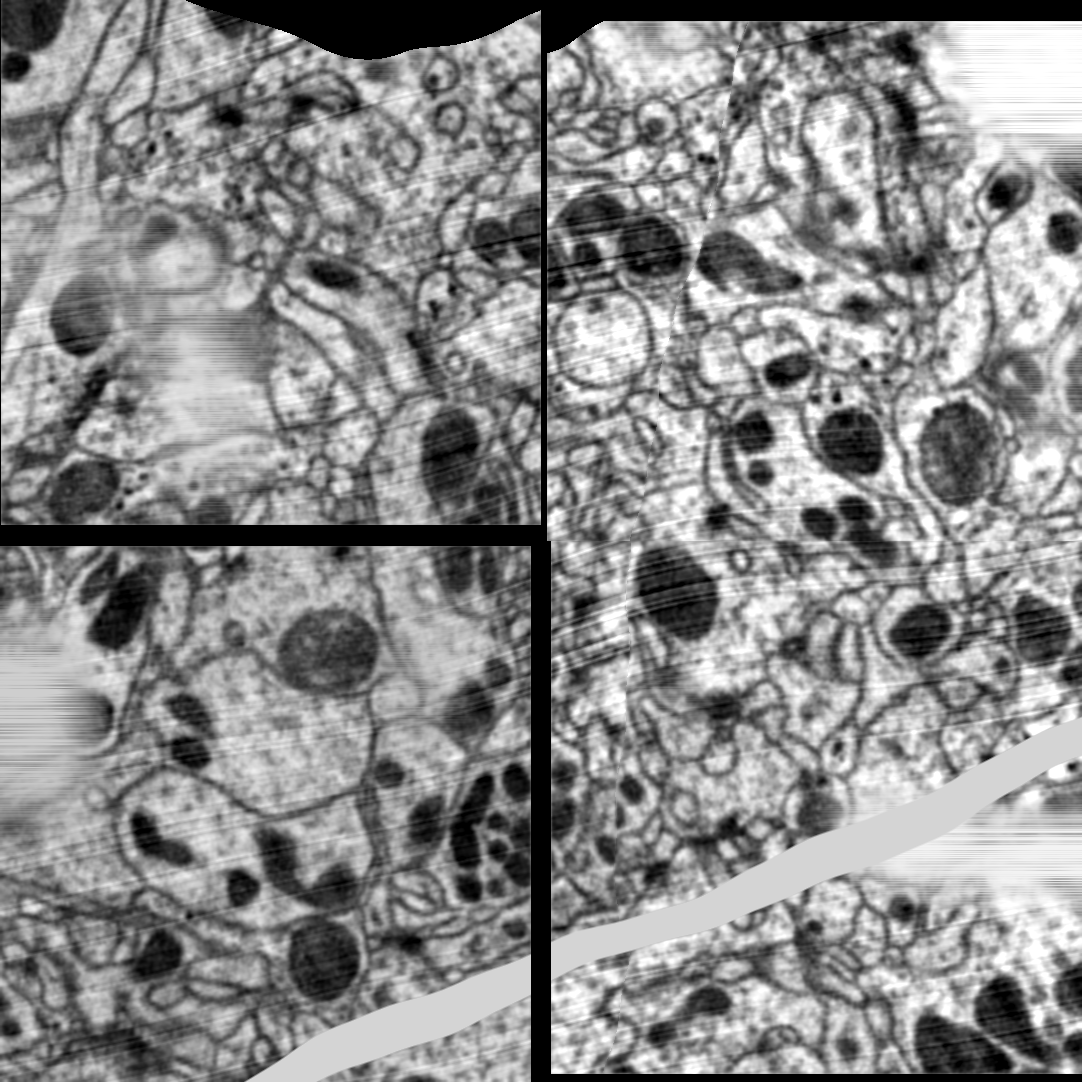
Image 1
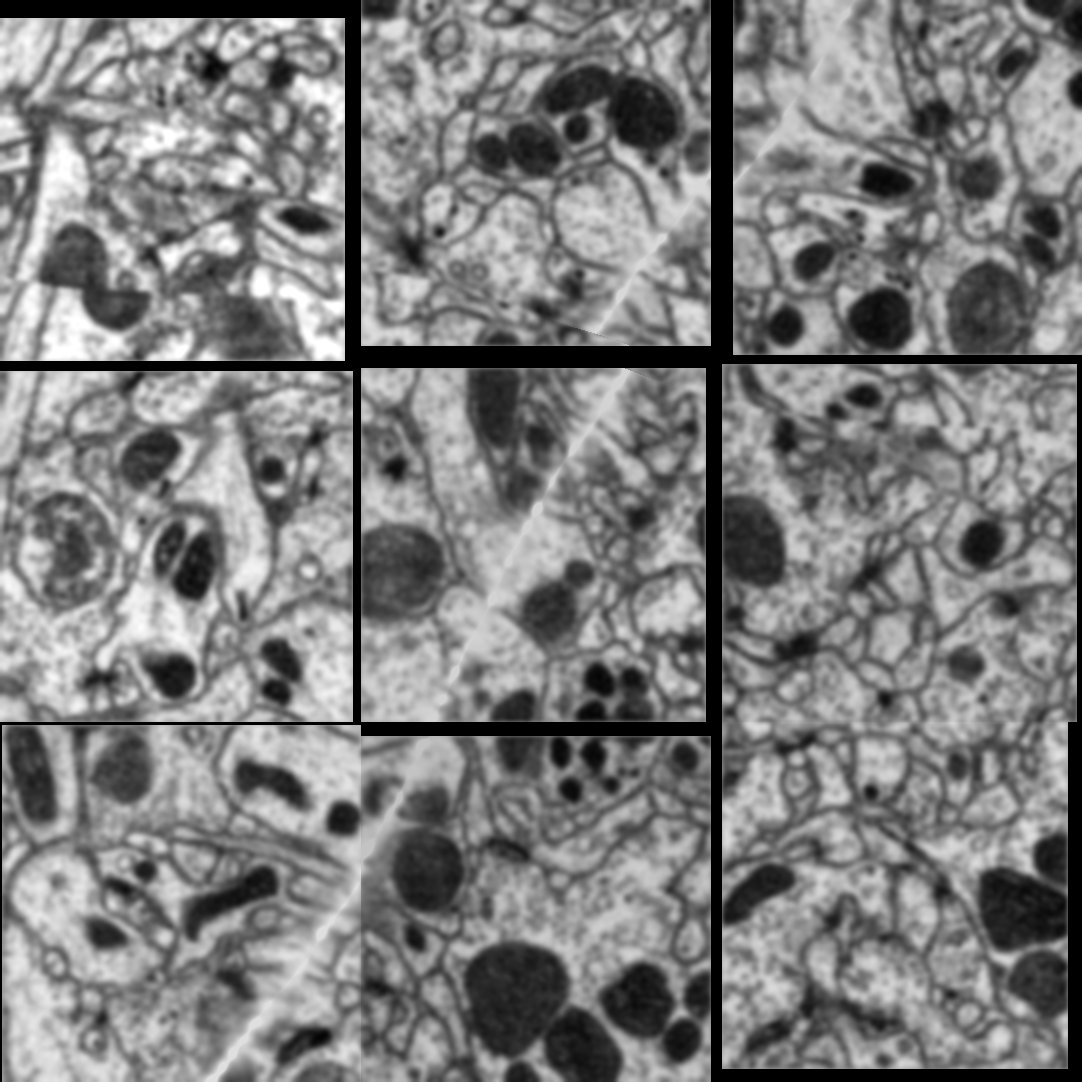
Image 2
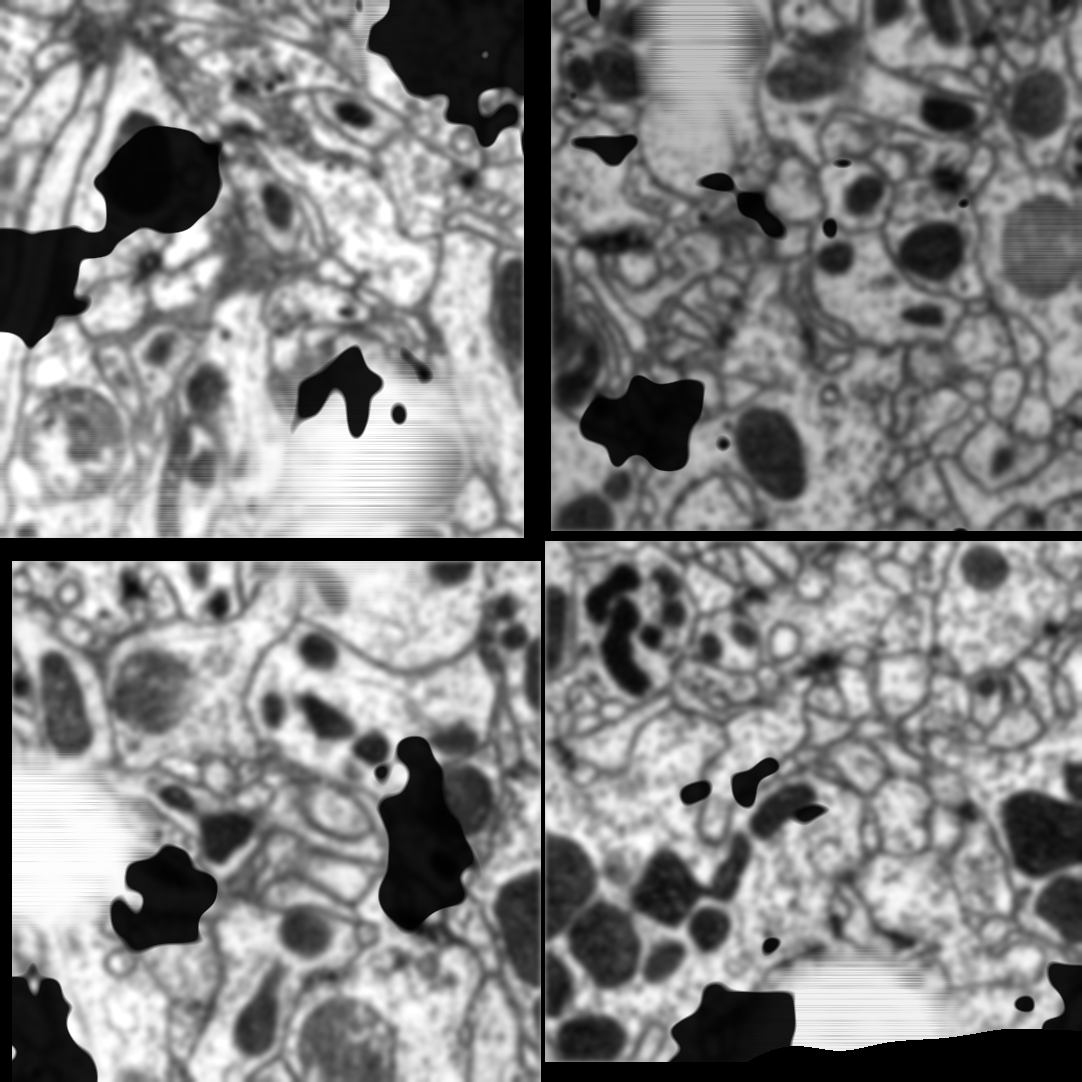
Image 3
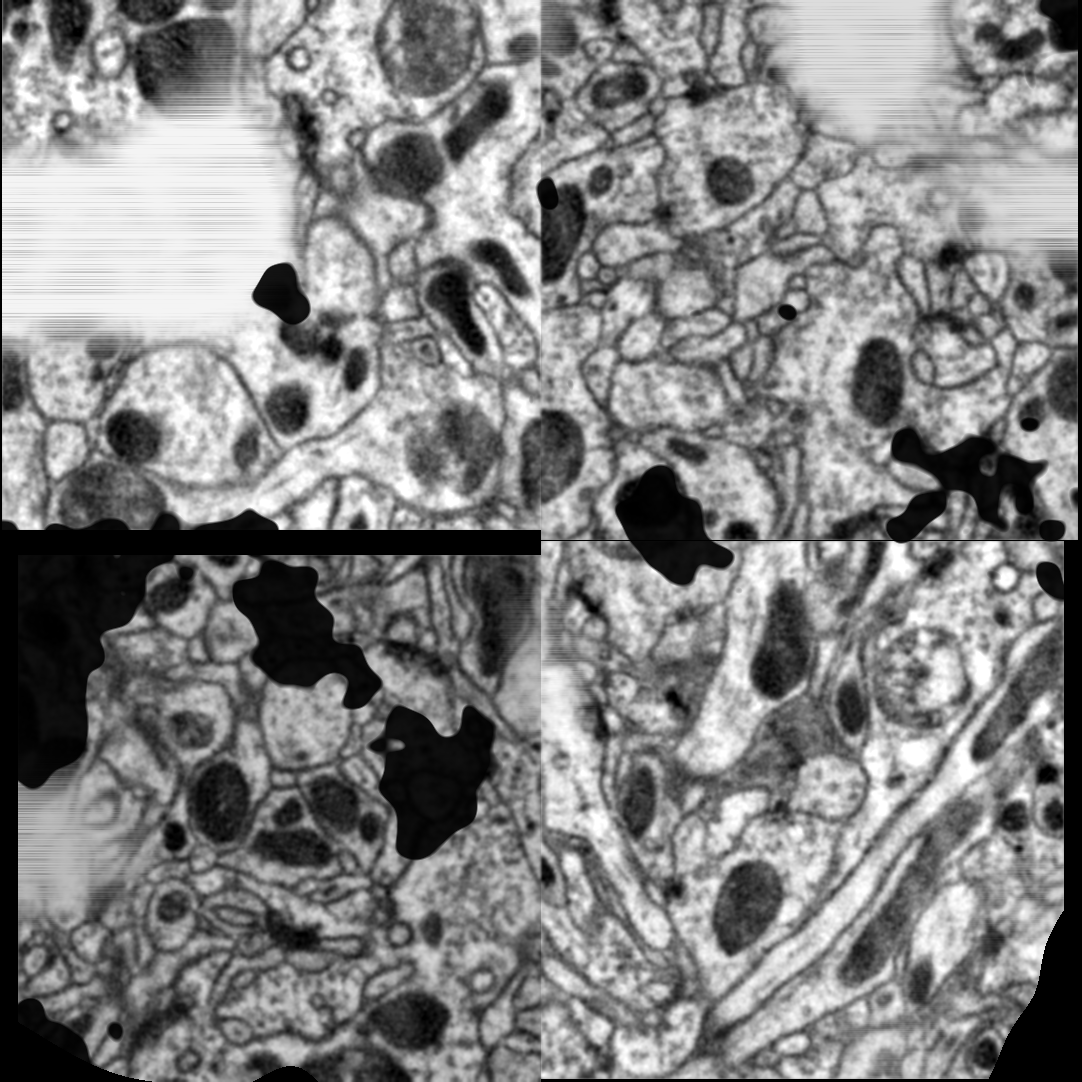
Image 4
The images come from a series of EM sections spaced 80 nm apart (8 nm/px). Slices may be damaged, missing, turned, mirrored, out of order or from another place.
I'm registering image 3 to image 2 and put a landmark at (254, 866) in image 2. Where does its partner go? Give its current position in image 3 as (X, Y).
(281, 789)

